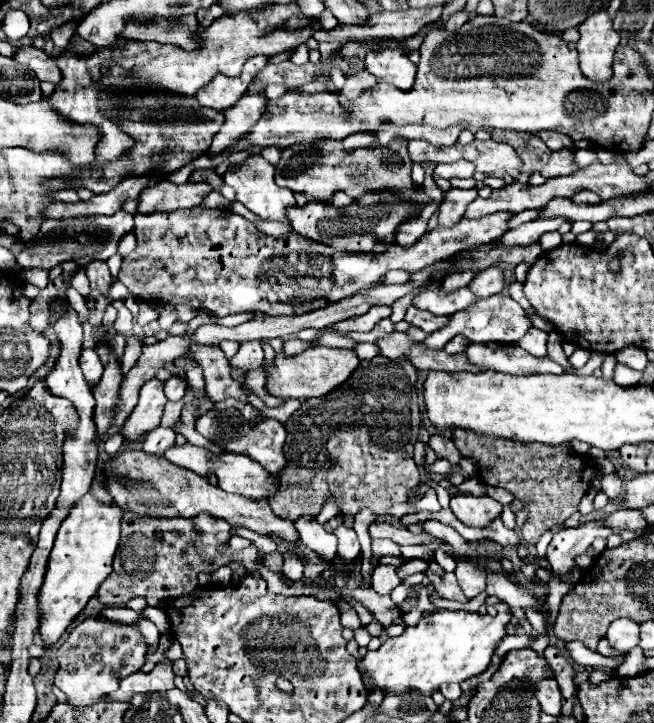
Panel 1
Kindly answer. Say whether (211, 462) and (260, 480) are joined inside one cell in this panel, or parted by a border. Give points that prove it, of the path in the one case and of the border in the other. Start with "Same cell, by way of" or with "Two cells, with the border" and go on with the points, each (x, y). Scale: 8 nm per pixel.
Same cell, by way of (249, 480)

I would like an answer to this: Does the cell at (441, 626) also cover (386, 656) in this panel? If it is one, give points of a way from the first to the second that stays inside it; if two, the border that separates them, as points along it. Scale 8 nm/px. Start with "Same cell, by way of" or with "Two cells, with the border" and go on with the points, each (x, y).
Same cell, by way of (441, 629)

